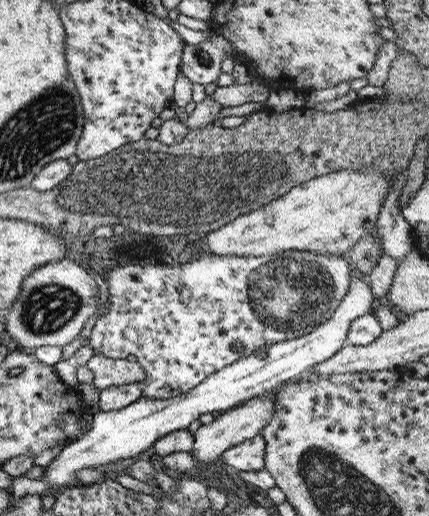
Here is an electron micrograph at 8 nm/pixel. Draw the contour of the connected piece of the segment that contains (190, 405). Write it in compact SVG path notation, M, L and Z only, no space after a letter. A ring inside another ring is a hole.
M349 267L349 269L347 295L344 295L333 315L311 333L267 346L264 357L253 355L239 358L206 377L197 387L193 387L177 397L168 397L167 399L141 397L139 401L135 401L119 411L95 413L92 428L77 441L63 448L61 454L48 466L47 475L43 476L41 480L51 483L50 492L70 488L72 485L78 484L78 478L75 477L77 470L104 466L119 459L125 460L138 456L139 453L151 448L161 437L189 428L201 414L226 412L259 394L264 394L285 382L308 373L313 366L323 363L335 355L337 351L347 345L347 332L349 332L351 322L369 312L371 303L375 299L371 293L371 287L369 287L369 279L365 278L365 275L359 273L357 269L353 269L353 267Z

